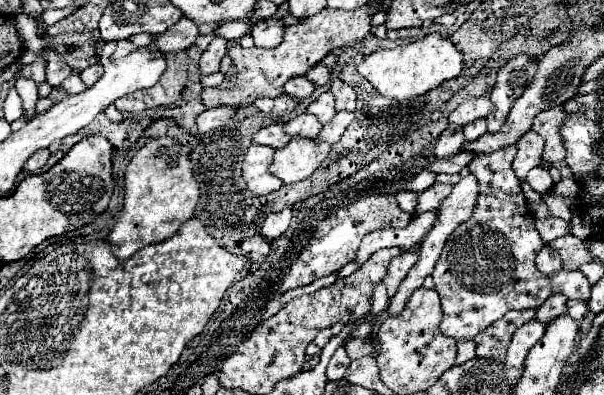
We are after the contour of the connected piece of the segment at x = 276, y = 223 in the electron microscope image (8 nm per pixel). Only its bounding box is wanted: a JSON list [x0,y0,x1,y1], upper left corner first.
[261,206,293,240]

